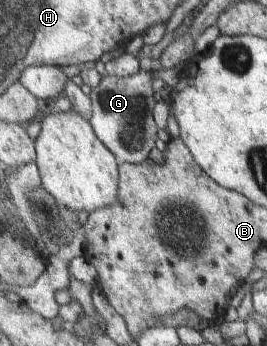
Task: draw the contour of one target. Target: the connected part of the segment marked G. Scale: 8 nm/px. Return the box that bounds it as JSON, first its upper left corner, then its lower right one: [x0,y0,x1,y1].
[90,69,158,163]

